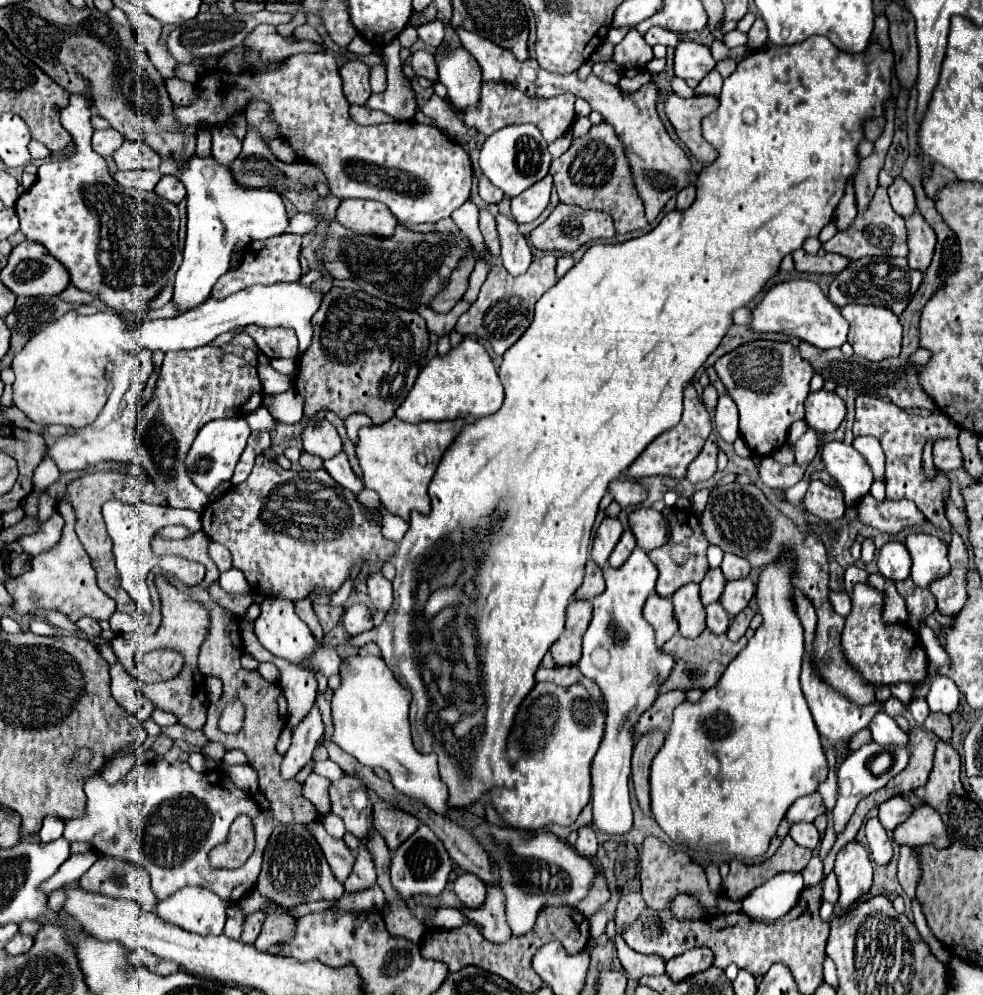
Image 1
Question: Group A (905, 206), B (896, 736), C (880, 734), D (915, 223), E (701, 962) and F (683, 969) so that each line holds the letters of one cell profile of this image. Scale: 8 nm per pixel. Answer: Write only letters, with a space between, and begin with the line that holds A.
A
B C
D
E F

